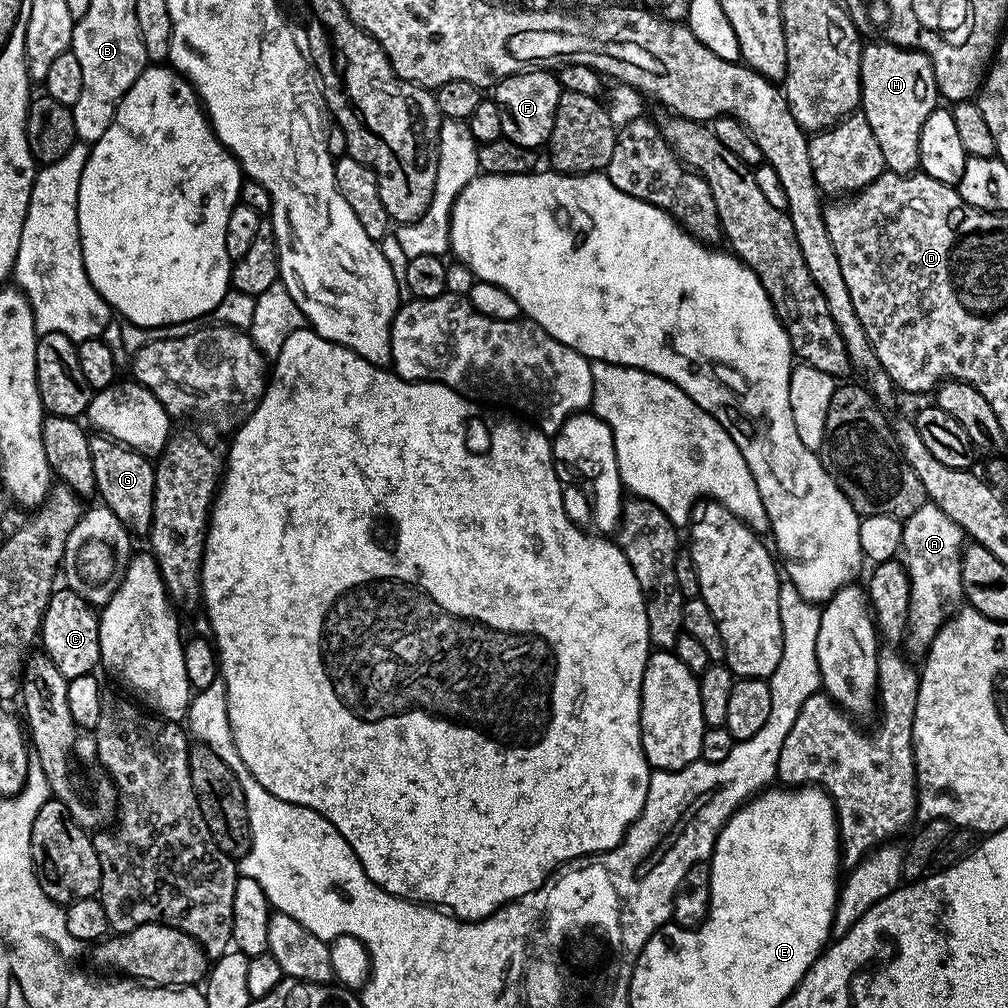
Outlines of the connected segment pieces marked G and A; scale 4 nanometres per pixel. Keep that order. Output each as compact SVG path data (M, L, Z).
M103 434L93 435L90 439L90 458L94 458L94 480L99 499L104 499L103 507L112 512L136 538L147 537L152 529L152 515L154 514L154 474L156 469L153 461L127 448L125 444L118 444L109 440Z
M925 502L903 521L902 552L904 548L905 554L908 555L907 563L910 565L912 577L906 633L909 653L927 653L932 639L940 633L944 621L949 619L953 609L964 600L960 558L964 555L965 547L964 531L934 503Z

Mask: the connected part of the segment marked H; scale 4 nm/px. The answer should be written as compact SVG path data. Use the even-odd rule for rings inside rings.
M868 42L861 47L860 108L866 122L870 122L870 130L874 130L887 171L911 176L919 169L918 142L922 138L922 126L937 107L936 79L925 52L883 42Z

